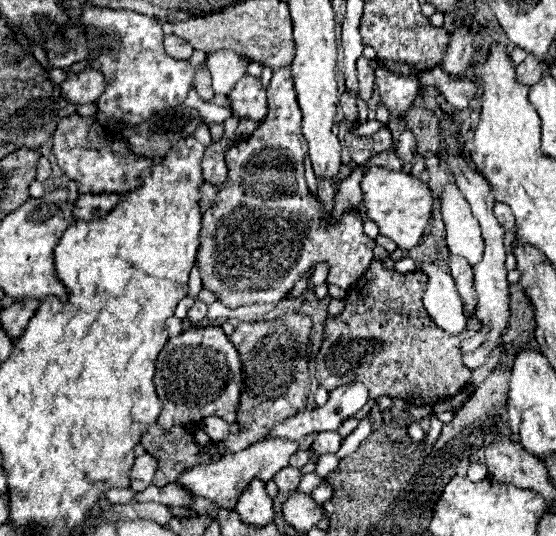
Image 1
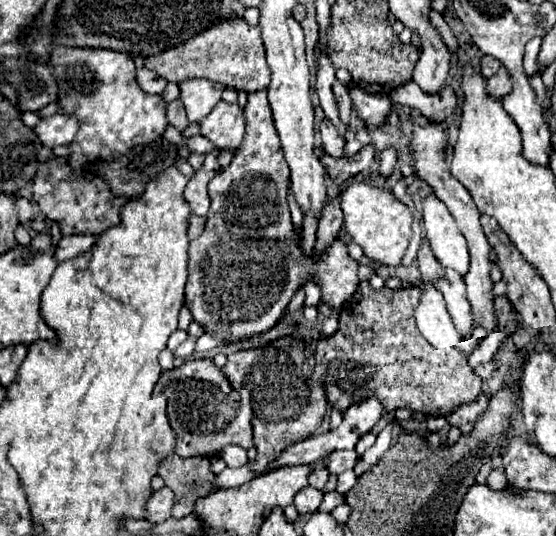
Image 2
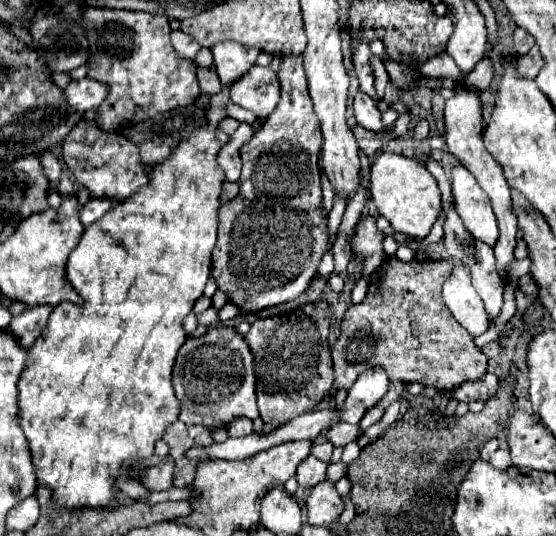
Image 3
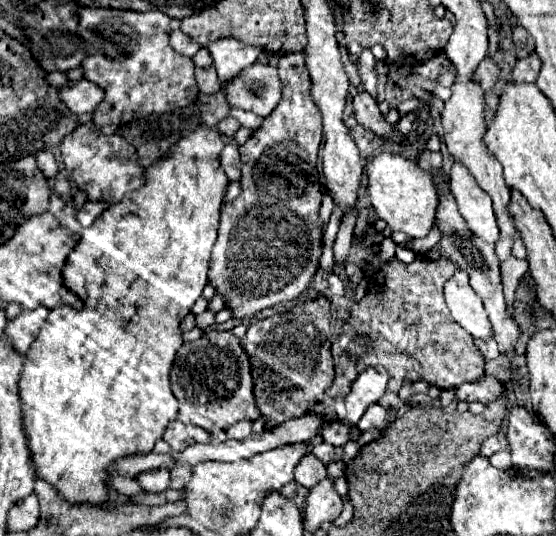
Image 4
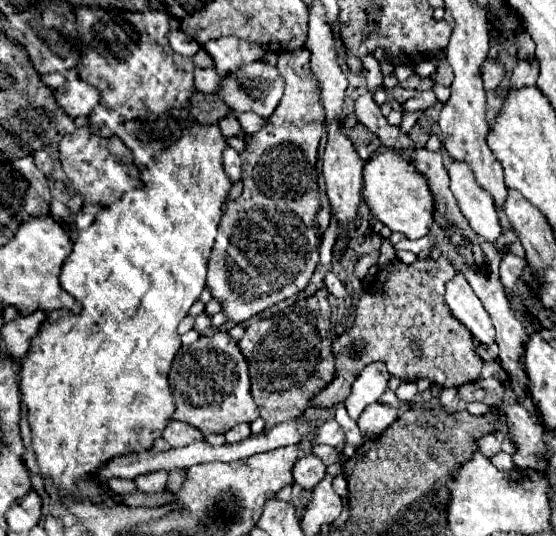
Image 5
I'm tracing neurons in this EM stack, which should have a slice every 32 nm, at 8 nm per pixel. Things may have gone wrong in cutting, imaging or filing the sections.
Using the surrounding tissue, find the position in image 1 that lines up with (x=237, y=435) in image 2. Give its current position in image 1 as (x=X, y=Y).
(x=220, y=410)

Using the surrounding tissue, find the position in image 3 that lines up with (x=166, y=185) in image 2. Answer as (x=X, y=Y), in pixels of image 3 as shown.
(x=198, y=149)

